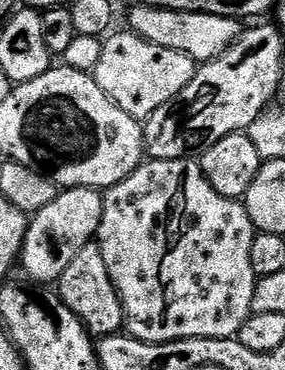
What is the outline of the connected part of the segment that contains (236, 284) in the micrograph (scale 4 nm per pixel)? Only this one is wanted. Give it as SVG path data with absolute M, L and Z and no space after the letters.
M197 158L150 159L137 167L124 181L109 188L102 197L102 220L96 236L100 253L104 253L104 265L108 265L108 277L118 290L122 302L125 330L134 339L149 343L167 343L177 339L233 339L252 314L252 297L256 293L258 274L252 269L252 241L255 237L254 222L248 217L248 209L242 199L229 199L212 189L208 177L204 177L202 164Z

